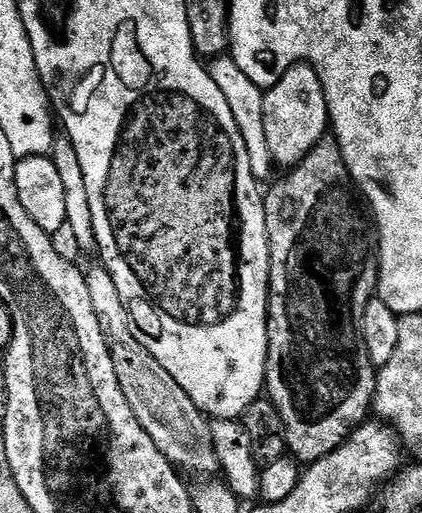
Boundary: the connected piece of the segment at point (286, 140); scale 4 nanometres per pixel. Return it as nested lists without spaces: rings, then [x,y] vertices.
[[[296,63],[286,73],[279,75],[275,85],[263,95],[264,134],[269,146],[274,146],[275,154],[287,154],[291,159],[300,160],[300,154],[306,147],[314,148],[317,139],[330,124],[324,86],[316,70],[307,63]]]

